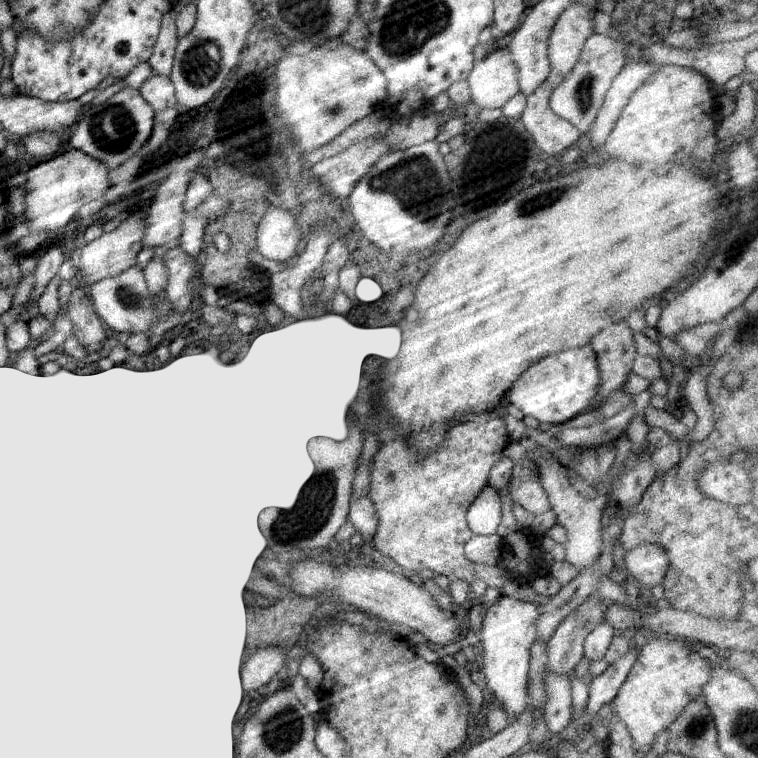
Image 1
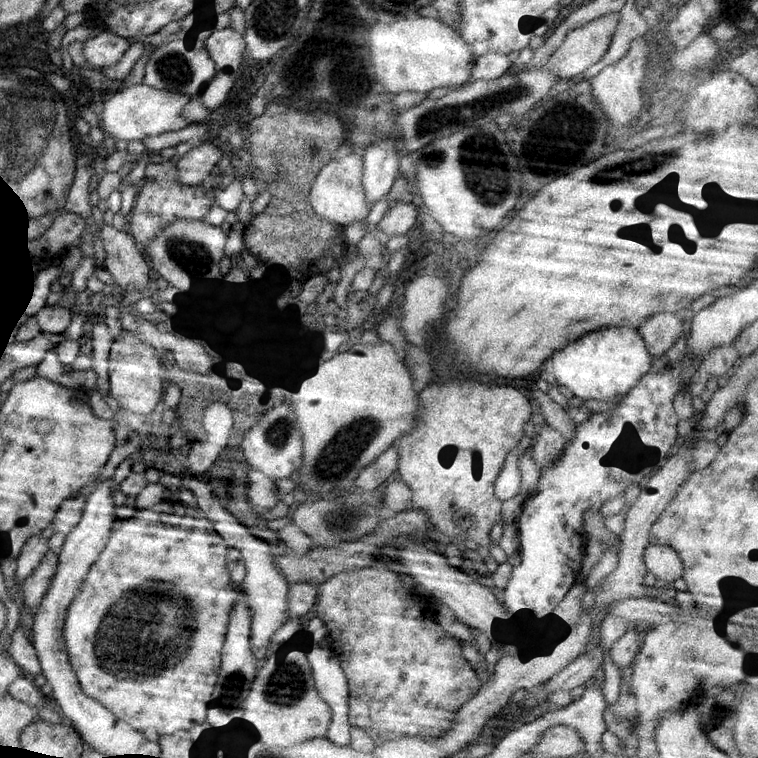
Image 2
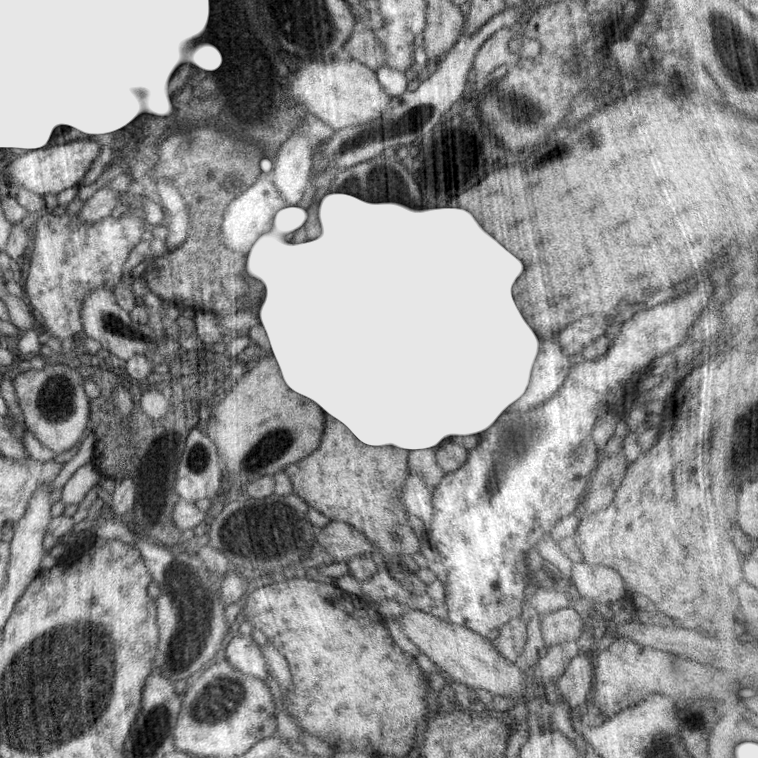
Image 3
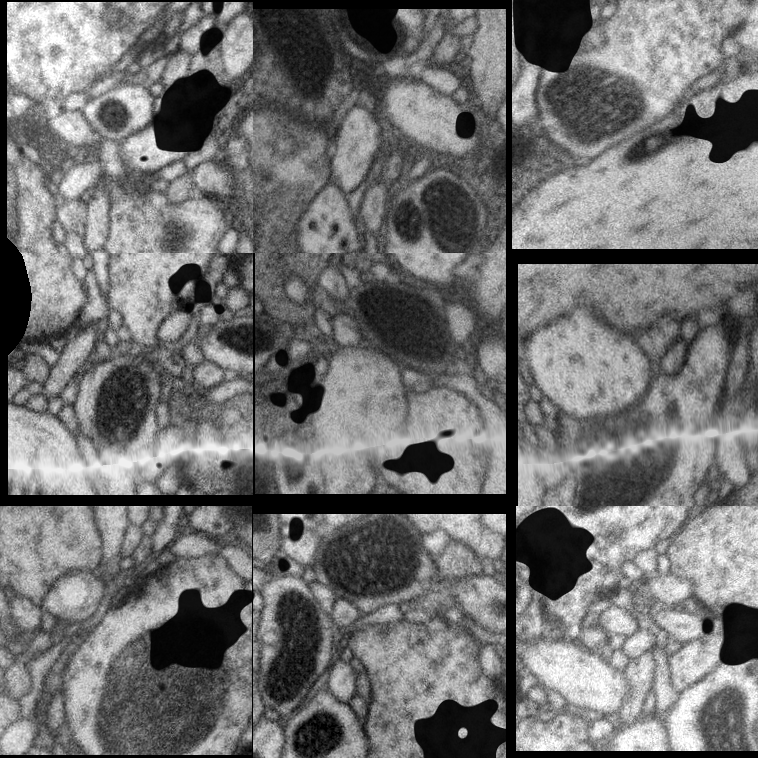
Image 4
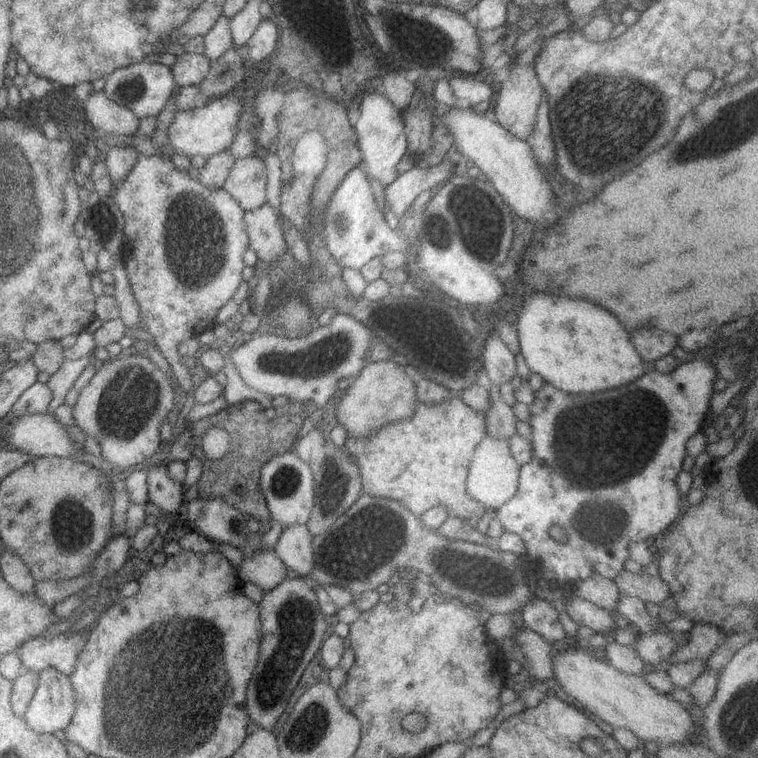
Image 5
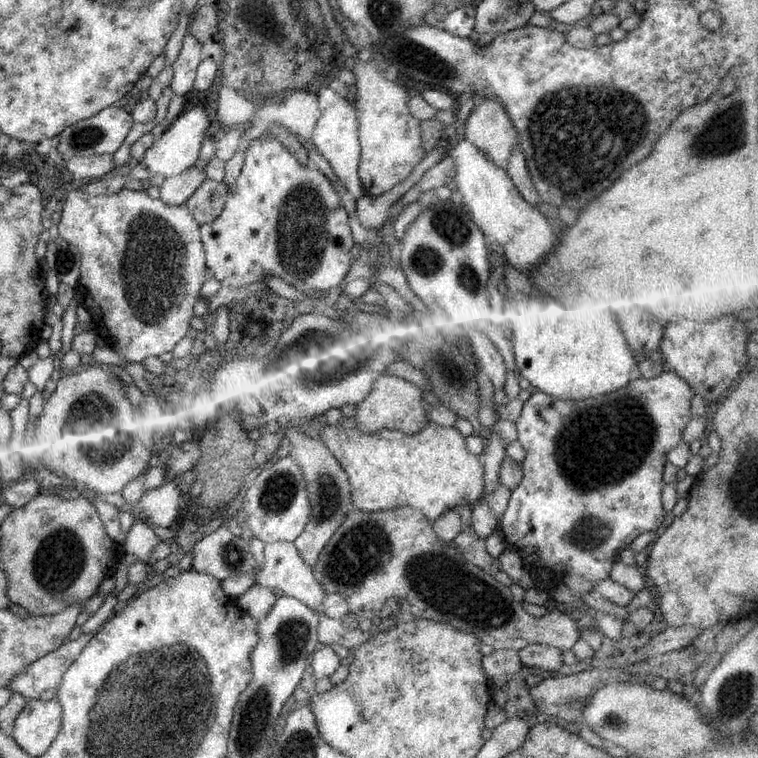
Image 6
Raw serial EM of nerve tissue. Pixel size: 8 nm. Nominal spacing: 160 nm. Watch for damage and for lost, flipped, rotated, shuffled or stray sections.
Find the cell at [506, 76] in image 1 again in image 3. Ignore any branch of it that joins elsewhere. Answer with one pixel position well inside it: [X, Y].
[495, 51]

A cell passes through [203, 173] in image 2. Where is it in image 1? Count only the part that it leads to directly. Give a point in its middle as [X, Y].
[110, 256]

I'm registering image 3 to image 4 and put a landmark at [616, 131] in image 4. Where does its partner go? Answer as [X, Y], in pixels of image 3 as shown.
[545, 138]

